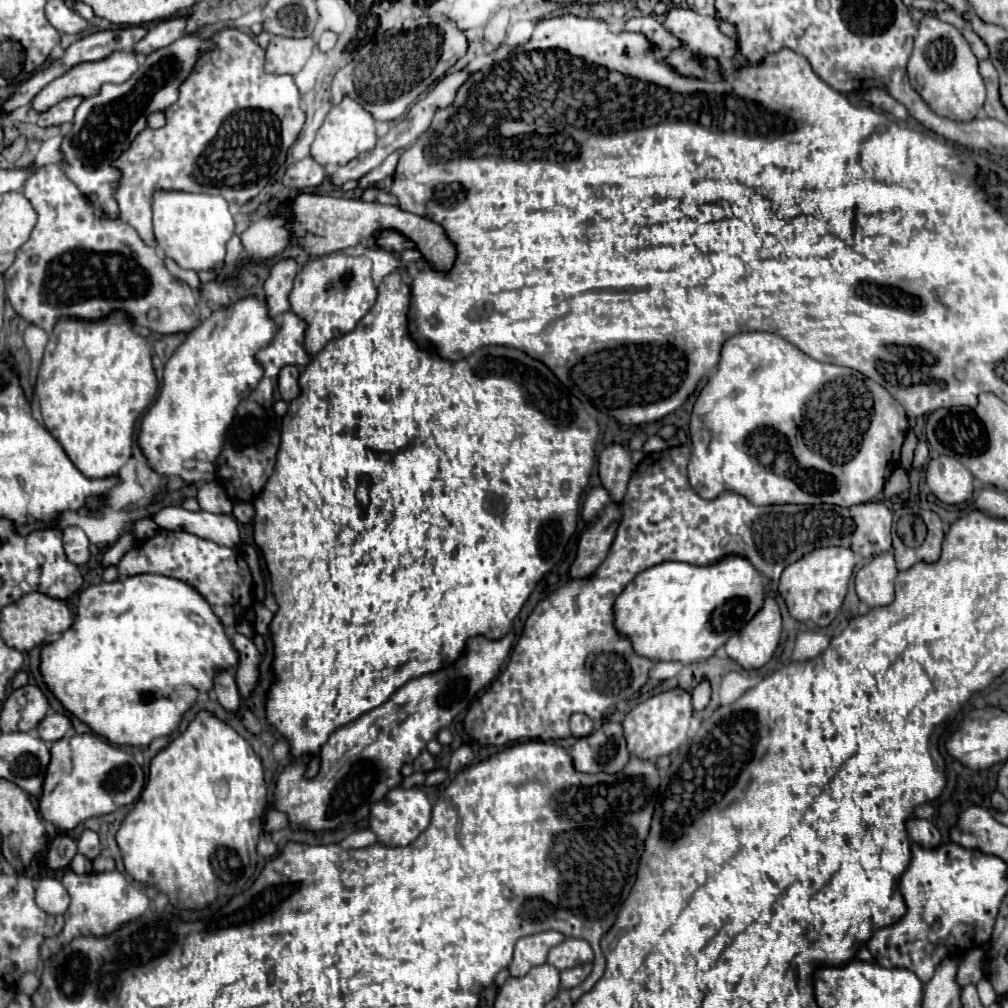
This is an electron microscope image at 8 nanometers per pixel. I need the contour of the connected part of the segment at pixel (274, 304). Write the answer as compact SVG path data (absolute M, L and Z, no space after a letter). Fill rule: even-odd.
M292 257L280 259L278 263L274 263L270 267L270 275L264 281L264 293L266 293L266 301L268 301L272 317L278 317L280 313L290 309L288 293L292 289L292 281L294 281L298 269L300 269L300 265Z

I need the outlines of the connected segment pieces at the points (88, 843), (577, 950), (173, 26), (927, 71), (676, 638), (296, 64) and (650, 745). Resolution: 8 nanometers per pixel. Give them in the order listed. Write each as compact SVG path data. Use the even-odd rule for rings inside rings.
M86 829L86 831L80 835L80 839L78 839L78 851L80 851L84 857L88 857L90 861L96 859L96 857L100 855L100 841L98 841L98 835L96 835L94 831Z
M564 939L548 953L548 963L560 971L582 963L592 963L592 959L594 959L592 947L584 939Z
M172 17L168 21L160 21L148 31L148 35L142 41L136 43L136 51L148 55L156 49L168 47L172 41L184 35L184 27L186 27L186 17Z
M926 15L918 25L914 51L908 61L908 79L936 115L952 121L972 121L986 99L986 87L978 73L978 59L970 51L968 41L956 27L940 21L936 15Z
M726 557L708 567L674 561L654 565L638 573L634 581L626 585L620 597L616 597L616 605L612 609L616 613L616 631L628 637L638 655L650 661L692 663L712 657L718 647L722 647L758 613L762 603L764 603L762 575L752 567L748 559Z
M274 35L266 49L266 71L296 75L310 59L312 49L314 49L312 37L292 39Z
M674 687L648 697L646 701L638 703L622 721L624 737L628 741L628 751L640 759L650 759L650 761L672 753L688 739L692 713L694 713L692 695L686 689Z

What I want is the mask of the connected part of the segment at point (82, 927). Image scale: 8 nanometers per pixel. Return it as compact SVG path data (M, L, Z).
M68 869L62 875L60 881L62 881L62 885L66 887L66 891L70 895L70 907L64 913L66 925L64 925L64 933L60 933L54 939L46 939L44 941L42 951L40 951L42 961L46 961L48 957L56 955L66 943L70 943L78 935L106 937L108 933L114 933L116 929L120 929L120 925L124 925L124 923L134 921L136 917L140 917L146 911L146 907L148 907L146 887L140 885L140 883L132 883L130 879L126 879L118 871L78 875L72 869Z

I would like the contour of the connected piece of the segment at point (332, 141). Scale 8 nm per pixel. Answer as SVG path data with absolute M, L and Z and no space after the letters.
M344 97L344 101L340 105L334 105L322 127L316 133L316 139L312 143L312 157L326 167L338 167L338 165L346 165L348 161L356 159L360 153L374 149L378 137L376 137L376 121L374 117L356 101L352 101L350 97Z

